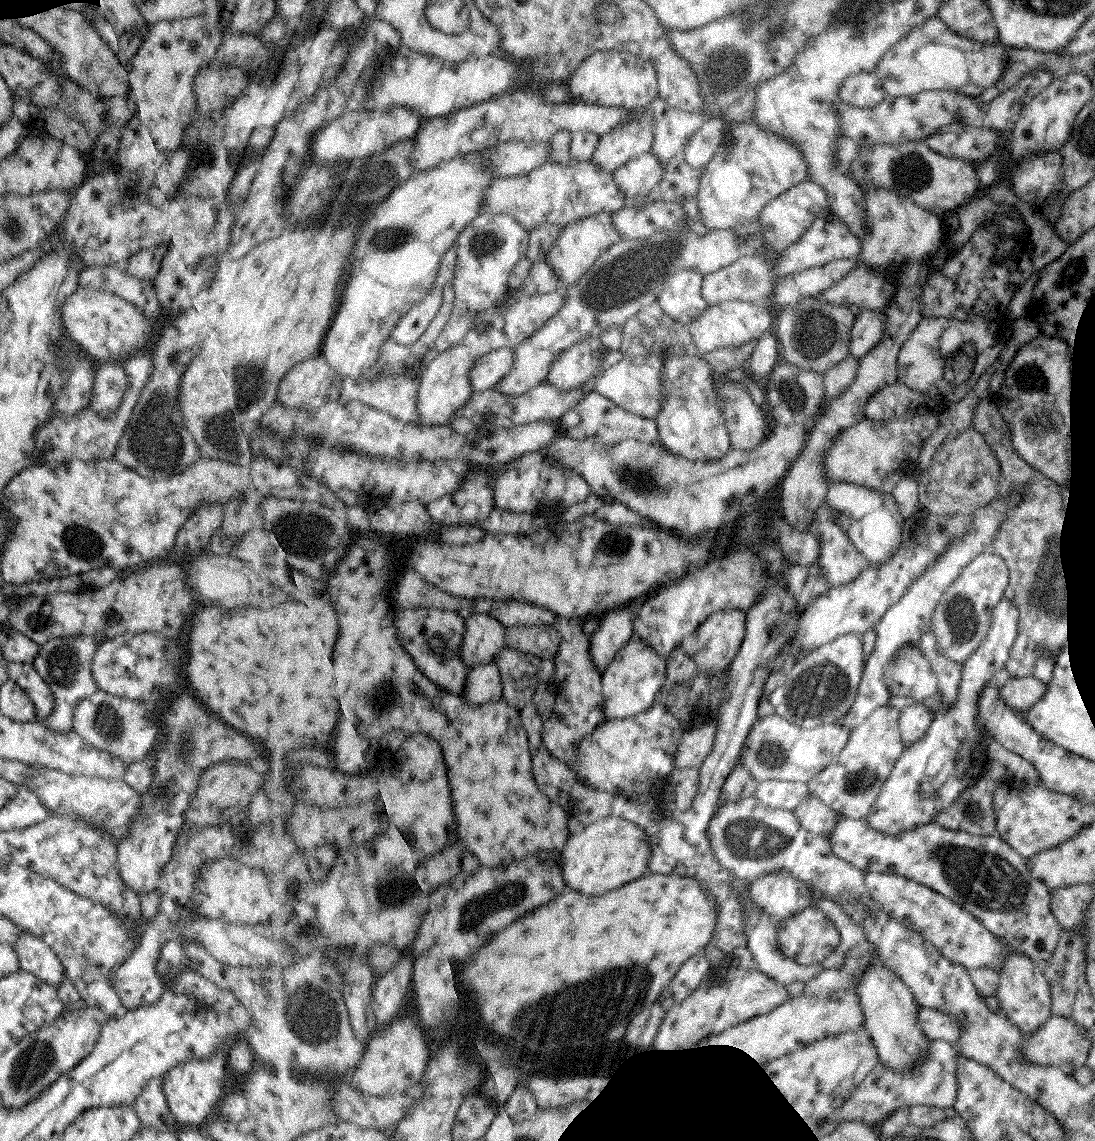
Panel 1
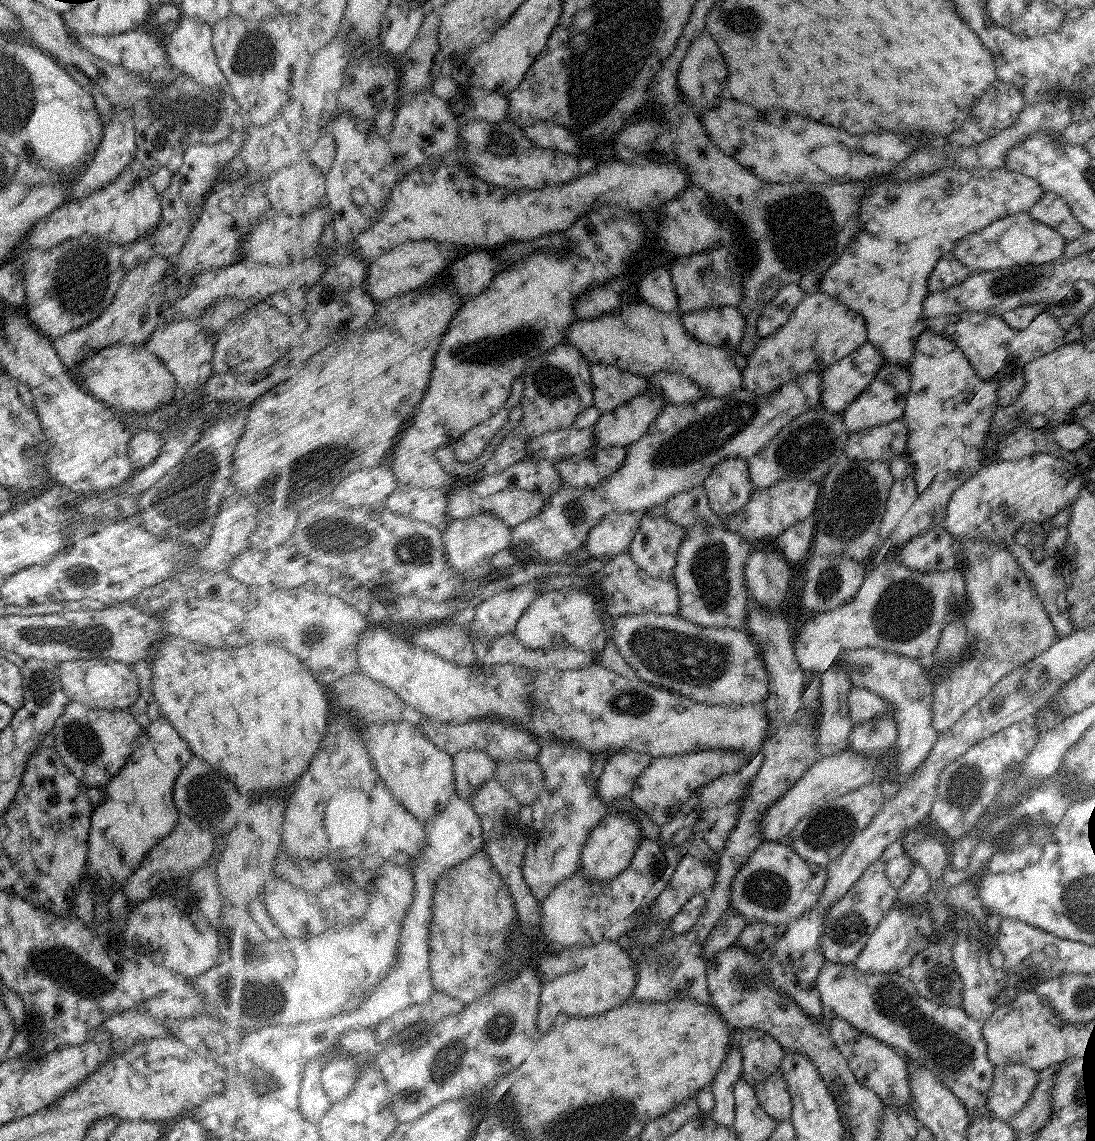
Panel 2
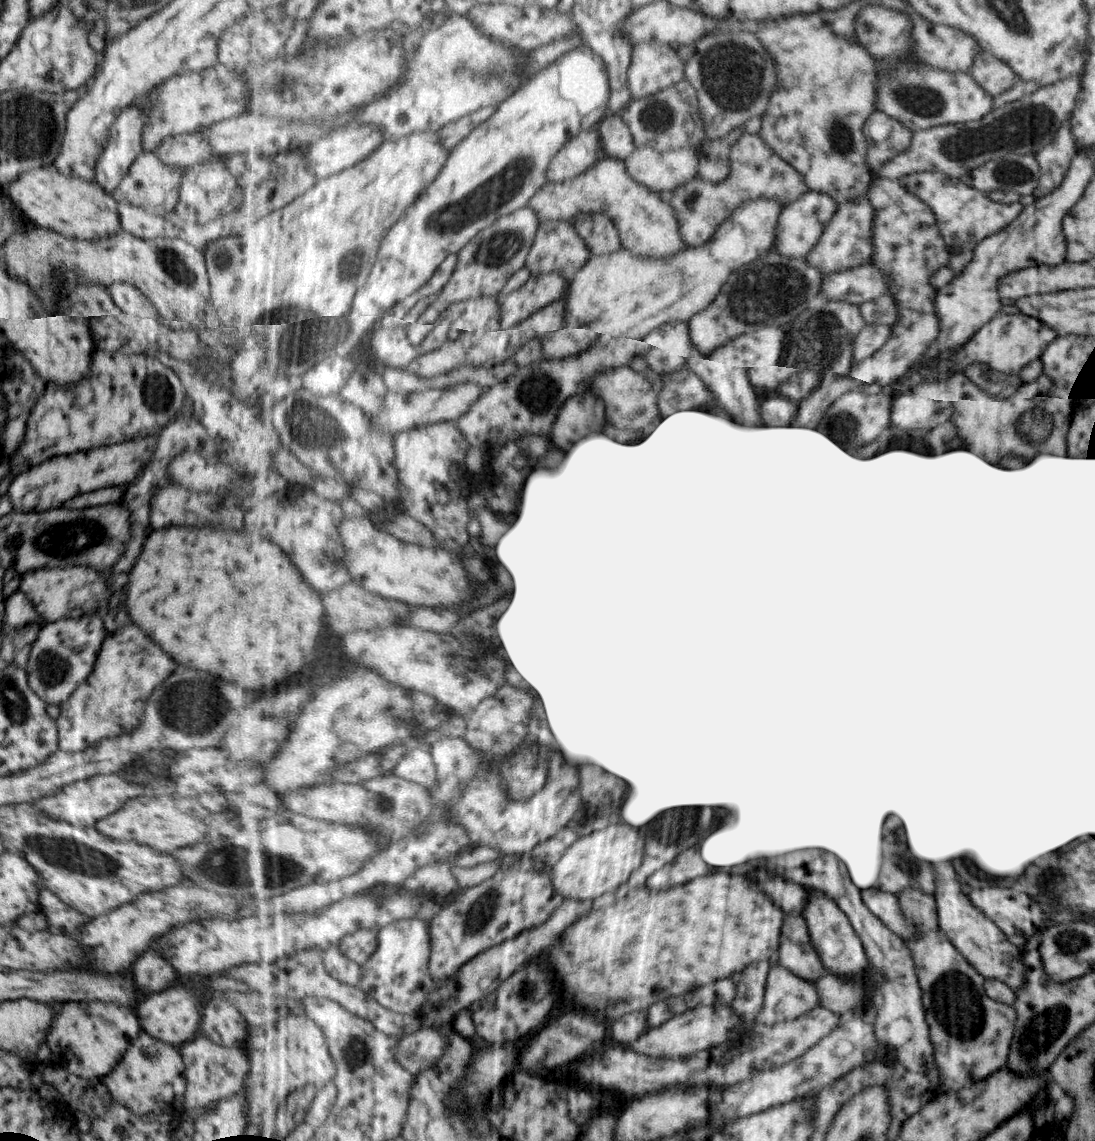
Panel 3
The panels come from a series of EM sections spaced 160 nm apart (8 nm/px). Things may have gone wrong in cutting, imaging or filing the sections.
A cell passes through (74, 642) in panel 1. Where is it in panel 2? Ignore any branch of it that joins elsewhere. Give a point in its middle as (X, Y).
(44, 700)

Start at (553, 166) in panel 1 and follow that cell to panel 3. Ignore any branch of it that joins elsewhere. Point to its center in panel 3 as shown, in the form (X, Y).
(647, 226)

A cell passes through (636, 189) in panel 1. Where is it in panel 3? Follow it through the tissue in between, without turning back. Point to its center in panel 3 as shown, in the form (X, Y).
(668, 171)

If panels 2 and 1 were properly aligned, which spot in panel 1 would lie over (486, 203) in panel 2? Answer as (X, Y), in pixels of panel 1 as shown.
(433, 76)

